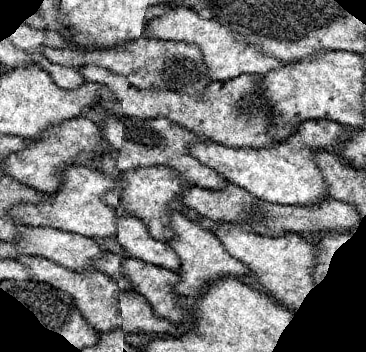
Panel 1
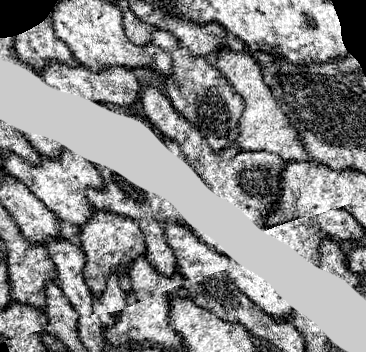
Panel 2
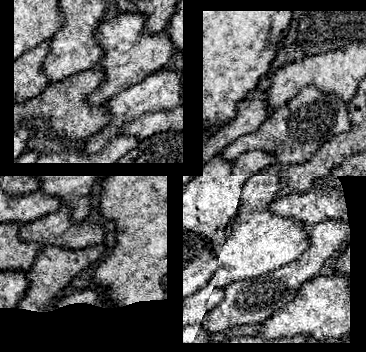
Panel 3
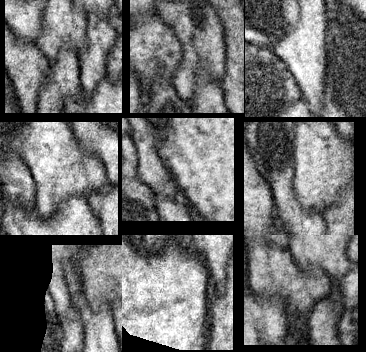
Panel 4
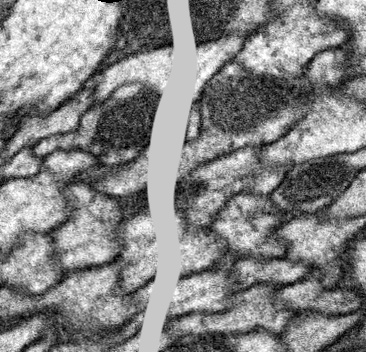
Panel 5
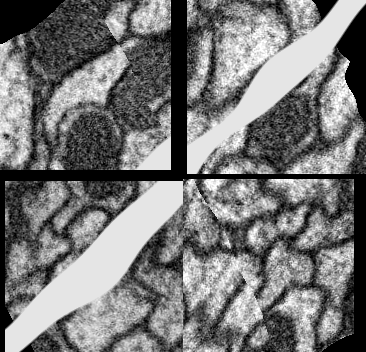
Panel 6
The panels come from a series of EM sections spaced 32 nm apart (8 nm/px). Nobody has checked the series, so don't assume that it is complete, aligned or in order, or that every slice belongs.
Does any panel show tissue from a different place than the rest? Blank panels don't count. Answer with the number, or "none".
none

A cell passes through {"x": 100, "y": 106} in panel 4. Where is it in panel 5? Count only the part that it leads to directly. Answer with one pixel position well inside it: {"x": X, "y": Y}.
{"x": 318, "y": 241}

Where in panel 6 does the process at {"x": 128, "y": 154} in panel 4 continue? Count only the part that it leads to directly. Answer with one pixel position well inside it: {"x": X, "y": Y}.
{"x": 84, "y": 159}

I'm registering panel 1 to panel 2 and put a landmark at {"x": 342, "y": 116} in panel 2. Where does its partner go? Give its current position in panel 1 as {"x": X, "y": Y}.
{"x": 291, "y": 7}

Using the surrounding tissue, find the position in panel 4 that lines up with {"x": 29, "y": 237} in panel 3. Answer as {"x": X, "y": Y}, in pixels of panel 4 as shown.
{"x": 63, "y": 47}

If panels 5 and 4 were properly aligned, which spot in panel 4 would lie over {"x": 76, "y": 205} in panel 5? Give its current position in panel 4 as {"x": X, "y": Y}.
{"x": 310, "y": 282}

